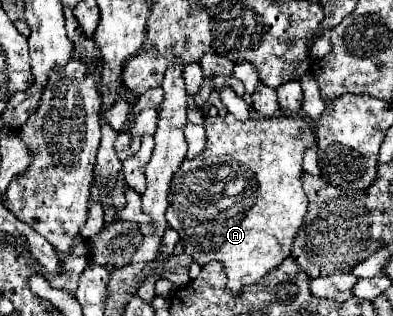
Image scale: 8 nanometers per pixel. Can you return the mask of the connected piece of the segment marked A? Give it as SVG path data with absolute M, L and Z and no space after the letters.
M221 114L215 116L215 122L211 120L211 116L205 116L205 130L207 130L207 148L193 160L185 160L183 166L179 166L179 170L175 172L175 178L171 182L171 190L169 190L169 208L167 208L167 222L173 230L179 232L183 244L185 244L185 252L187 254L195 254L195 262L197 264L207 264L207 260L219 260L225 266L227 272L227 290L233 292L241 292L241 288L259 282L259 278L263 278L265 274L269 274L273 268L277 268L289 254L291 254L291 246L293 240L297 236L297 232L301 230L305 216L307 216L307 196L303 192L303 156L305 150L315 146L317 138L315 132L311 128L311 120L307 116L299 116L299 114L289 114L289 116L279 116L279 118L249 118L245 122L241 120L225 120Z

